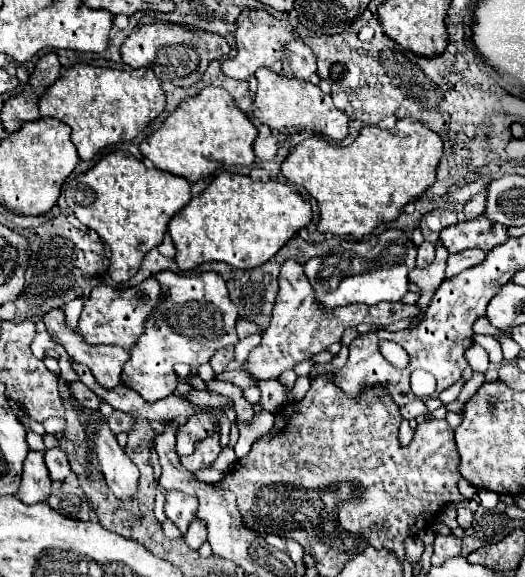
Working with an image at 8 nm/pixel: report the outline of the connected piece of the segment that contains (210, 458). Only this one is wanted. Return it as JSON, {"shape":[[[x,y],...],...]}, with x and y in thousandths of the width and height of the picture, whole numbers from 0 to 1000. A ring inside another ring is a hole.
{"shape":[[[402,756],[398,763],[383,763],[383,769],[375,769],[375,776],[371,776],[371,783],[364,790],[349,790],[345,794],[345,804],[360,818],[390,815],[390,811],[398,811],[413,797],[417,783],[421,783],[417,756]]]}

